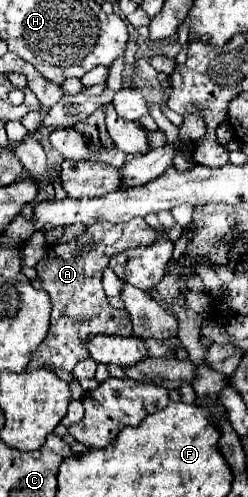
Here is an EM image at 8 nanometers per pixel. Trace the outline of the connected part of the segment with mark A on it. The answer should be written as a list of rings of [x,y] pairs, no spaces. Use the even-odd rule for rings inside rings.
[[[134,218],[126,224],[108,224],[98,222],[86,228],[86,232],[66,244],[54,244],[46,250],[46,256],[36,264],[38,278],[34,280],[36,288],[48,292],[52,300],[52,318],[50,330],[44,342],[36,348],[28,368],[56,366],[66,372],[72,372],[80,360],[88,358],[88,352],[82,348],[82,340],[90,334],[120,334],[130,336],[132,324],[130,314],[112,308],[102,290],[102,272],[108,266],[108,260],[116,252],[124,252],[136,246],[148,246],[156,240],[156,230],[146,224],[144,218]]]

